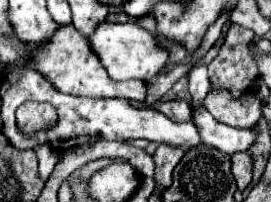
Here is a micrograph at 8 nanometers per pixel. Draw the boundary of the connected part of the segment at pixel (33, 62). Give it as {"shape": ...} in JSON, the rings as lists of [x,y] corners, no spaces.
{"shape":[[[61,25],[49,41],[43,41],[41,45],[25,43],[29,53],[27,65],[33,67],[37,73],[41,73],[45,79],[49,79],[55,89],[69,95],[83,95],[83,97],[123,97],[131,101],[143,101],[145,99],[145,83],[139,79],[129,81],[113,81],[103,65],[99,65],[99,59],[87,49],[87,39],[73,27],[73,25]]]}

